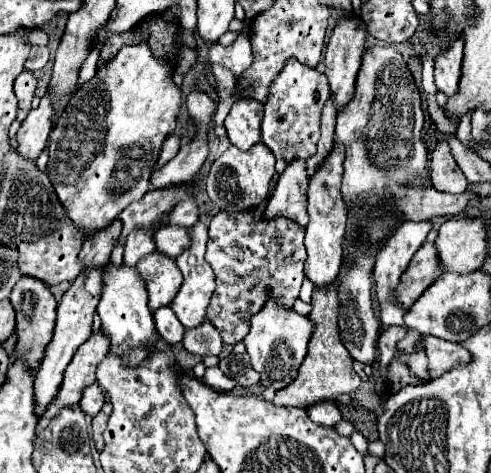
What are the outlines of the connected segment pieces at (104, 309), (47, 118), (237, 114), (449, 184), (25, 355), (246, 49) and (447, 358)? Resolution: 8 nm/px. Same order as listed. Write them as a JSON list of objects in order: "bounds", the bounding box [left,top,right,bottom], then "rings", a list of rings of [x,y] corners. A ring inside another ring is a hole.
[{"bounds":[97,263,159,355],"rings":[[[109,263],[105,267],[105,271],[103,271],[103,279],[101,281],[103,281],[103,291],[101,291],[101,301],[99,301],[97,313],[101,317],[103,331],[111,339],[111,351],[123,355],[133,347],[147,345],[147,349],[151,353],[159,335],[155,333],[153,313],[147,307],[145,281],[141,279],[137,267],[131,267],[131,265],[125,265],[125,263],[121,263],[121,265]]]},{"bounds":[17,89,53,161],"rings":[[[49,89],[41,97],[41,103],[35,111],[29,111],[21,129],[17,131],[17,151],[35,161],[39,153],[47,147],[49,131],[53,129],[53,103],[49,101]]]},{"bounds":[227,99,263,151],"rings":[[[241,99],[235,101],[227,119],[227,137],[231,145],[235,145],[241,151],[251,149],[261,141],[259,127],[263,121],[263,105],[255,103],[255,99]]]},{"bounds":[429,141,469,193],"rings":[[[447,141],[437,143],[435,151],[431,153],[429,171],[431,171],[431,183],[437,191],[461,193],[469,185],[463,171],[455,163],[455,159],[451,155],[451,147],[449,147]]]},{"bounds":[9,277,57,373],"rings":[[[21,277],[21,279],[15,283],[9,301],[13,303],[13,309],[15,309],[15,313],[17,313],[17,327],[15,327],[17,345],[15,345],[13,357],[15,357],[15,359],[21,359],[23,365],[25,365],[31,373],[37,373],[39,363],[43,361],[45,347],[49,345],[49,341],[51,341],[51,337],[53,337],[53,329],[55,329],[55,317],[57,317],[55,297],[51,295],[51,291],[47,289],[45,283],[39,283],[39,279]]]},{"bounds":[209,35,253,77],"rings":[[[239,35],[235,39],[235,43],[231,43],[229,47],[223,47],[223,45],[211,47],[209,49],[209,61],[225,65],[227,69],[231,69],[231,73],[235,77],[241,75],[253,63],[253,53],[251,53],[251,45],[249,45],[249,37],[247,35]]]},{"bounds":[425,337,473,379],"rings":[[[437,337],[425,339],[425,351],[427,351],[429,363],[431,363],[431,379],[437,379],[439,375],[451,371],[457,363],[473,361],[471,353],[463,345],[443,341]]]}]

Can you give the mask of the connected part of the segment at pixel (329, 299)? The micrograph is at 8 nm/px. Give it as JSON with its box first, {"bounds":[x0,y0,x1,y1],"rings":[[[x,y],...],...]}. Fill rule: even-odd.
{"bounds":[273,277,361,409],"rings":[[[339,277],[327,285],[327,287],[315,287],[313,289],[313,311],[309,317],[315,323],[315,331],[309,341],[309,351],[307,357],[303,359],[299,367],[299,375],[293,383],[289,383],[285,389],[279,389],[275,393],[273,403],[275,405],[289,405],[289,407],[301,407],[307,409],[311,403],[317,403],[319,399],[331,399],[335,401],[337,395],[341,393],[351,393],[359,387],[361,379],[353,371],[353,357],[345,349],[339,337],[339,327],[337,327],[337,315],[339,315],[339,299],[337,299],[337,289],[339,289]]]}

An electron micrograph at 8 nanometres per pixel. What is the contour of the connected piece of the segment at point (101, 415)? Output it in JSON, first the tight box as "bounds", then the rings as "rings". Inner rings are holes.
{"bounds":[91,403,111,451],"rings":[[[105,403],[103,409],[93,417],[91,429],[93,429],[93,441],[95,441],[97,451],[103,451],[103,431],[105,431],[105,427],[107,427],[109,415],[111,415],[111,403]]]}

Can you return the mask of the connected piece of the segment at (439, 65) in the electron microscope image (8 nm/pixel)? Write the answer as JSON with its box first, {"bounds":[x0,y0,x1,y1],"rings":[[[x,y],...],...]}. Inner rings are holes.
{"bounds":[435,39,463,97],"rings":[[[453,39],[435,57],[435,85],[447,97],[455,95],[455,87],[459,85],[461,59],[463,59],[463,39]]]}

